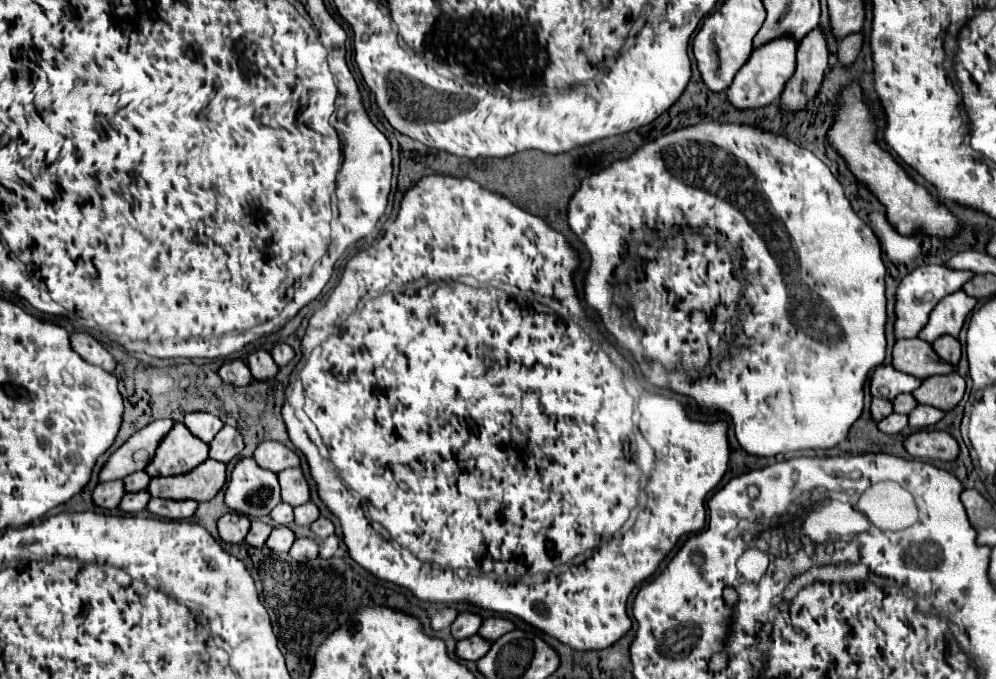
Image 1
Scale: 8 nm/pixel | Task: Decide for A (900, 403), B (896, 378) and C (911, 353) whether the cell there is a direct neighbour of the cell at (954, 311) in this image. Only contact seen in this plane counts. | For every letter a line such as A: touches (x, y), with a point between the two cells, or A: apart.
A: apart
B: apart
C: touches (924, 339)

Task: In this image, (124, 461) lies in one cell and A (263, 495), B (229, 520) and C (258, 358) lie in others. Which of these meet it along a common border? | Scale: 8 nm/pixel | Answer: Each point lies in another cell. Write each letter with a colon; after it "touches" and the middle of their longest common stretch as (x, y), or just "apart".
A: apart
B: apart
C: apart

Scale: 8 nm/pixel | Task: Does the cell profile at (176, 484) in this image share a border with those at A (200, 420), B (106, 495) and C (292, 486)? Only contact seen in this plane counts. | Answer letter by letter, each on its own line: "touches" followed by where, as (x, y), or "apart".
A: apart
B: apart
C: apart

